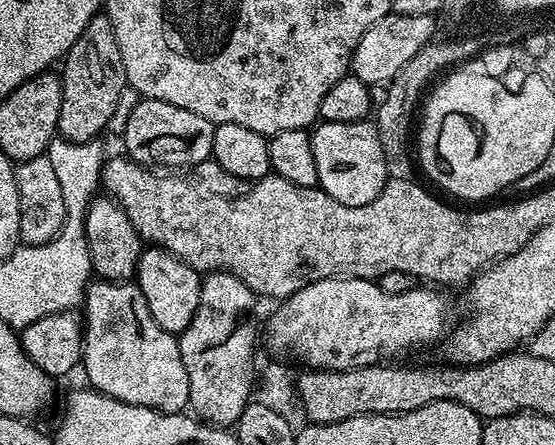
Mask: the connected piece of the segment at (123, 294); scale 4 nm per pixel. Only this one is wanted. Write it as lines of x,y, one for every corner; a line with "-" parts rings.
96,280
89,285
82,303
84,327
84,353
82,371
88,377
87,385
101,394
126,404
150,408
167,414
181,413
188,406
190,380
186,376
186,364
182,364
182,352
177,335
158,328
154,316
150,316
150,304
142,296
135,281
106,282

